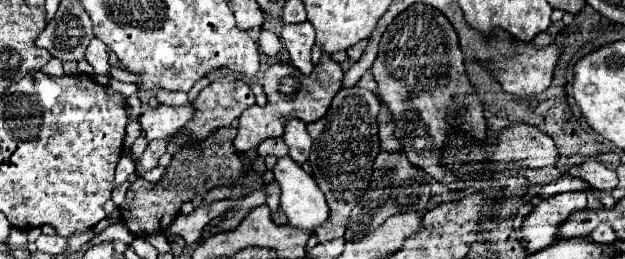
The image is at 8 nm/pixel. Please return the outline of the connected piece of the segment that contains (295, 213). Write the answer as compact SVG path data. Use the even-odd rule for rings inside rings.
M281 157L273 173L275 181L281 185L281 209L285 211L289 225L315 233L315 229L327 221L329 207L313 177L289 157Z

